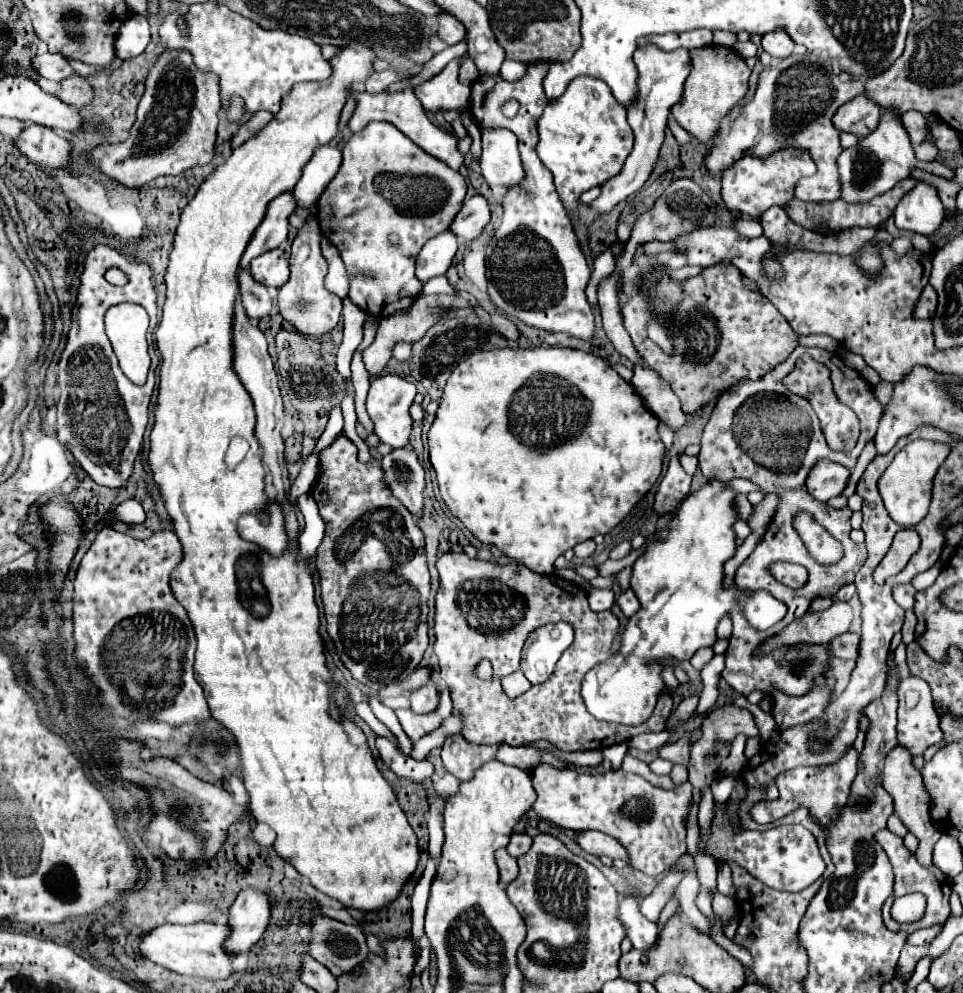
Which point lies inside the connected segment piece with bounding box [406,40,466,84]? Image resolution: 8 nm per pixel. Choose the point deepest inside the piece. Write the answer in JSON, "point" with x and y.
{"point":[442,58]}

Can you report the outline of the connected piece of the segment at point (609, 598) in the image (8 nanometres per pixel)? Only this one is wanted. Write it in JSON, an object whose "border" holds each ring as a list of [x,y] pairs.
{"border":[[[590,588],[588,600],[590,600],[590,608],[594,612],[604,612],[614,606],[614,592],[608,588]]]}

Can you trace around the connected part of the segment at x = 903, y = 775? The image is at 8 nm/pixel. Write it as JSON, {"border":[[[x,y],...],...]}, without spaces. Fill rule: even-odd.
{"border":[[[896,746],[890,754],[886,754],[886,762],[882,766],[882,786],[892,794],[896,804],[896,816],[902,820],[909,832],[919,839],[919,847],[915,852],[917,860],[924,866],[931,865],[933,859],[934,844],[942,836],[942,832],[936,828],[928,814],[928,794],[922,786],[922,776],[912,764],[912,754],[904,746]]]}

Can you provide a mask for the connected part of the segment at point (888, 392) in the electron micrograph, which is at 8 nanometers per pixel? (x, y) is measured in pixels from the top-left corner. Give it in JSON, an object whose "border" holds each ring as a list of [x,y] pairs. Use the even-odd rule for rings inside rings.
{"border":[[[880,382],[876,388],[874,388],[874,396],[886,406],[888,402],[890,402],[890,398],[892,398],[892,384],[890,382]]]}

